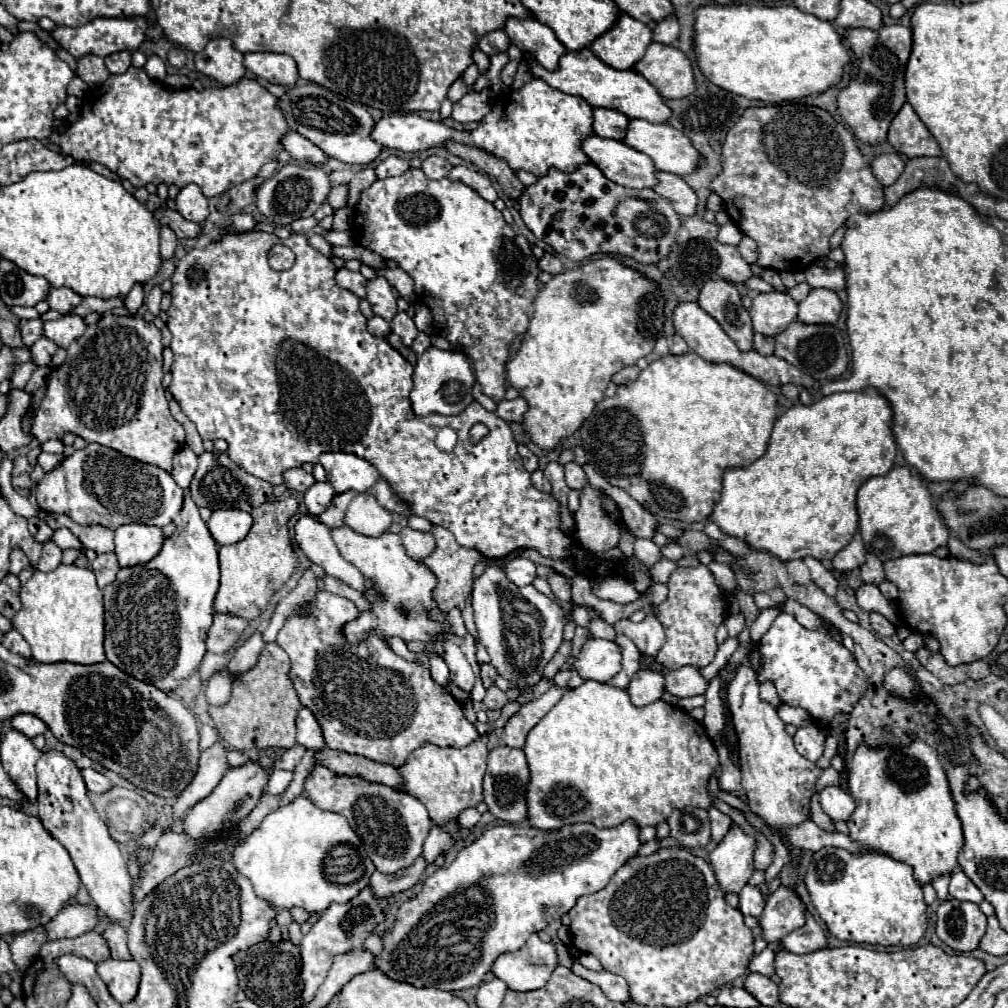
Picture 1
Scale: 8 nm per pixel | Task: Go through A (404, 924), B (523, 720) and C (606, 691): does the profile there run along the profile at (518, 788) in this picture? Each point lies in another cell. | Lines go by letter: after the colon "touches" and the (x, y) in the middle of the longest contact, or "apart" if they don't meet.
A: touches (515, 823)
B: touches (512, 747)
C: touches (528, 782)

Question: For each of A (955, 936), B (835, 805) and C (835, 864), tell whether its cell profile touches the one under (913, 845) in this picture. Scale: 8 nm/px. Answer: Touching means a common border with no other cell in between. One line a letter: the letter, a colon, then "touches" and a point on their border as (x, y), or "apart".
A: apart
B: touches (853, 802)
C: touches (898, 861)

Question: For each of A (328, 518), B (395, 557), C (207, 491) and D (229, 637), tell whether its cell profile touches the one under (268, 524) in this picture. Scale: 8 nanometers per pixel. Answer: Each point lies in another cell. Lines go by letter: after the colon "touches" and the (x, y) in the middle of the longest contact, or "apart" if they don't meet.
A: apart
B: apart
C: touches (260, 505)
D: touches (234, 615)

